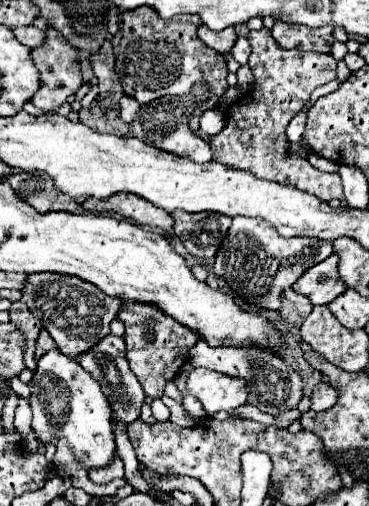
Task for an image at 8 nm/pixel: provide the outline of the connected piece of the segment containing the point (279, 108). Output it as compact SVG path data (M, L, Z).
M269 28L251 30L247 34L247 40L251 44L251 56L249 56L249 68L253 72L255 84L225 112L225 128L211 136L209 146L213 150L213 160L231 166L241 168L257 178L273 180L281 184L293 184L301 190L307 190L321 200L333 200L339 198L341 204L345 202L341 178L337 172L321 172L309 164L307 158L291 152L289 140L285 136L285 128L289 120L303 108L303 104L311 98L311 92L337 78L335 66L337 60L331 54L319 54L319 52L297 52L297 50L283 50L273 40Z

